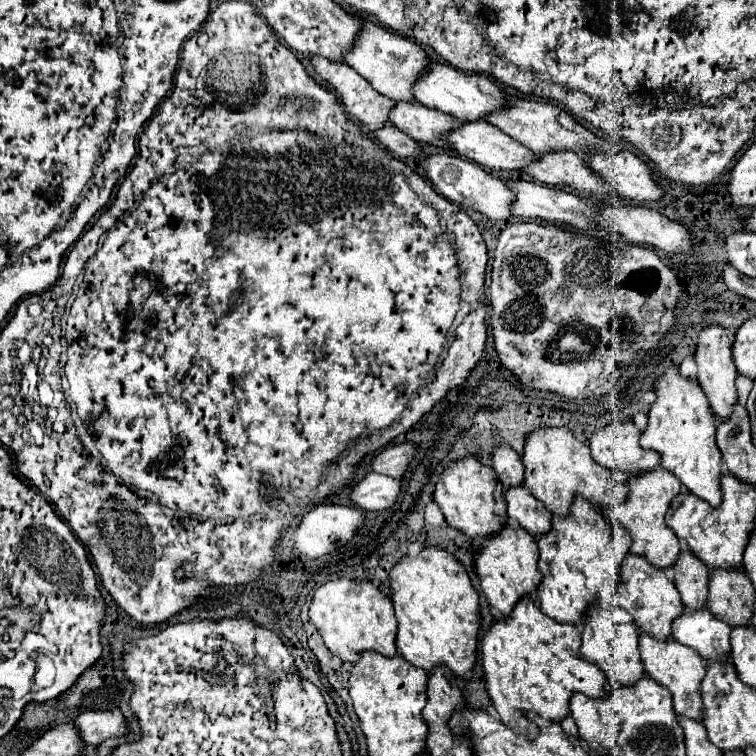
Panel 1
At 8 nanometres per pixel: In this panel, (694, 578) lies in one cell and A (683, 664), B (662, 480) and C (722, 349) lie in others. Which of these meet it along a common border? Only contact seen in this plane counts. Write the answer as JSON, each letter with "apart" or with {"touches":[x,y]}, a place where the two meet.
{"A":"apart","B":{"touches":[676,559]},"C":"apart"}

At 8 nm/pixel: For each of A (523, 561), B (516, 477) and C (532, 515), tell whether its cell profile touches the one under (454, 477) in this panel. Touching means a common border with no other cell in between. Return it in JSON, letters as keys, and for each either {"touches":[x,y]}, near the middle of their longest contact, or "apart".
{"A":{"touches":[496,533]},"B":{"touches":[497,477]},"C":{"touches":[506,504]}}

